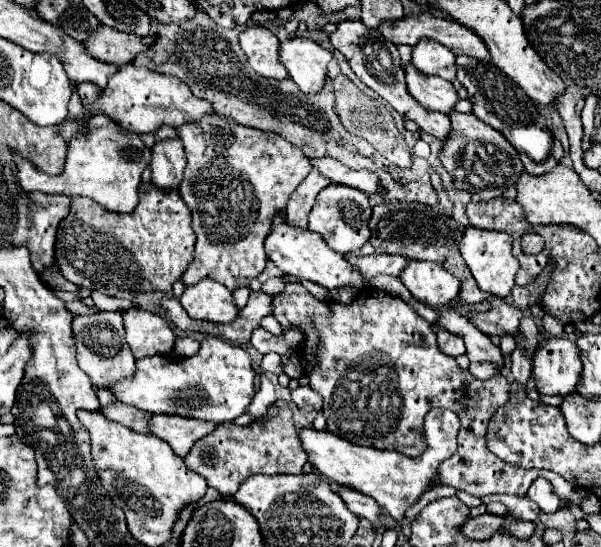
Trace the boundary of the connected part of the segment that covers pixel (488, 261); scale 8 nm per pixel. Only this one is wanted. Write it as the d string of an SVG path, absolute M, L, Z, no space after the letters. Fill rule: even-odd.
M468 227L458 249L460 249L468 269L472 271L472 275L474 275L474 279L482 291L496 295L496 297L510 295L510 289L514 285L514 275L518 271L518 261L512 255L512 237L510 235Z

